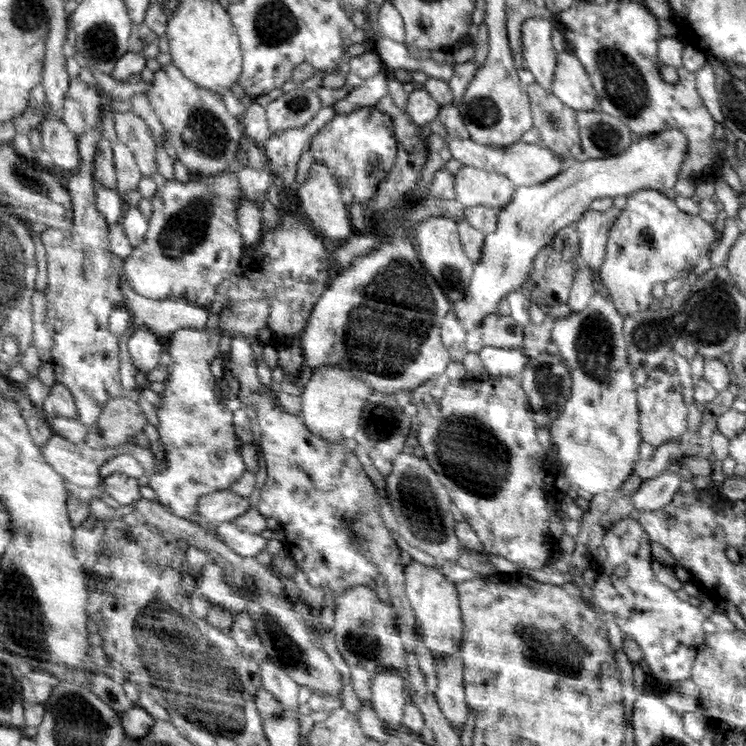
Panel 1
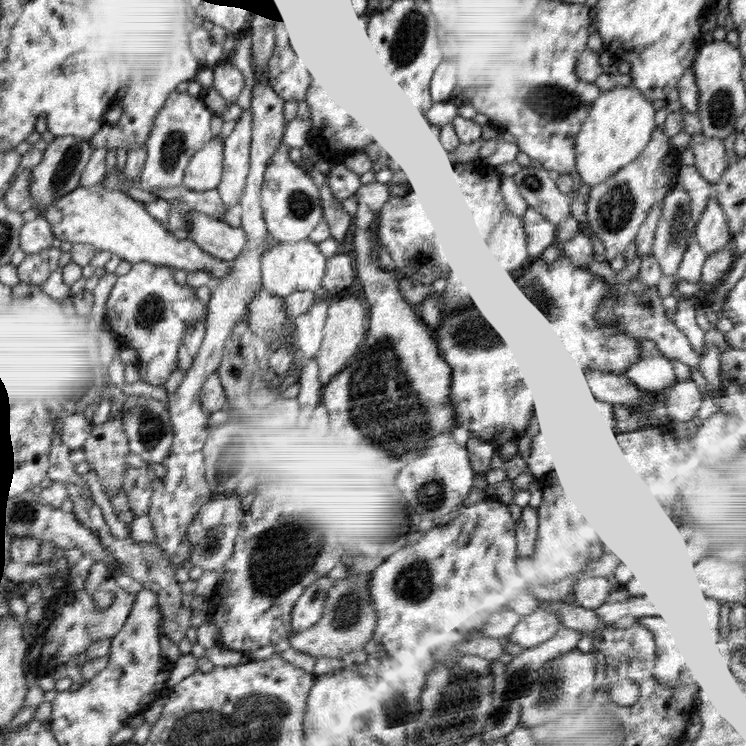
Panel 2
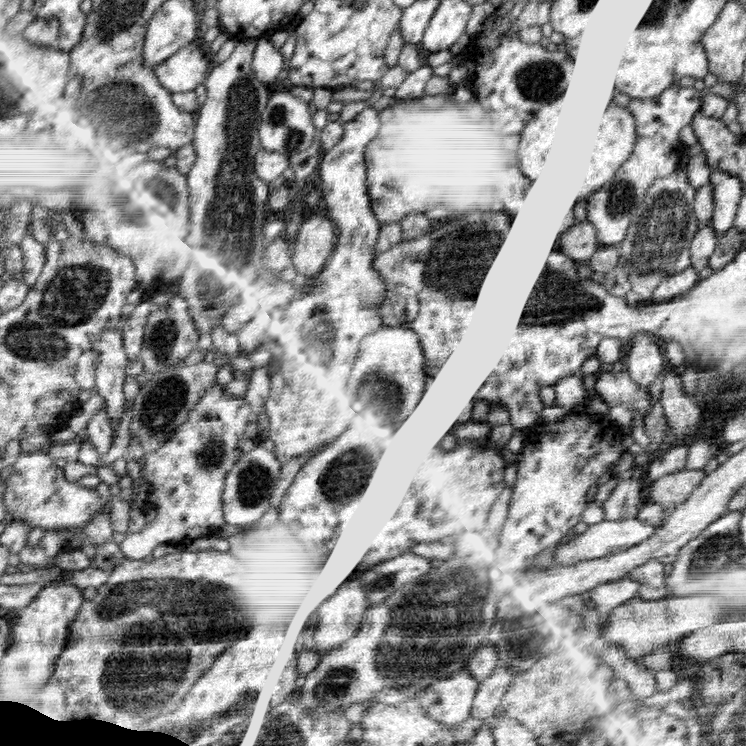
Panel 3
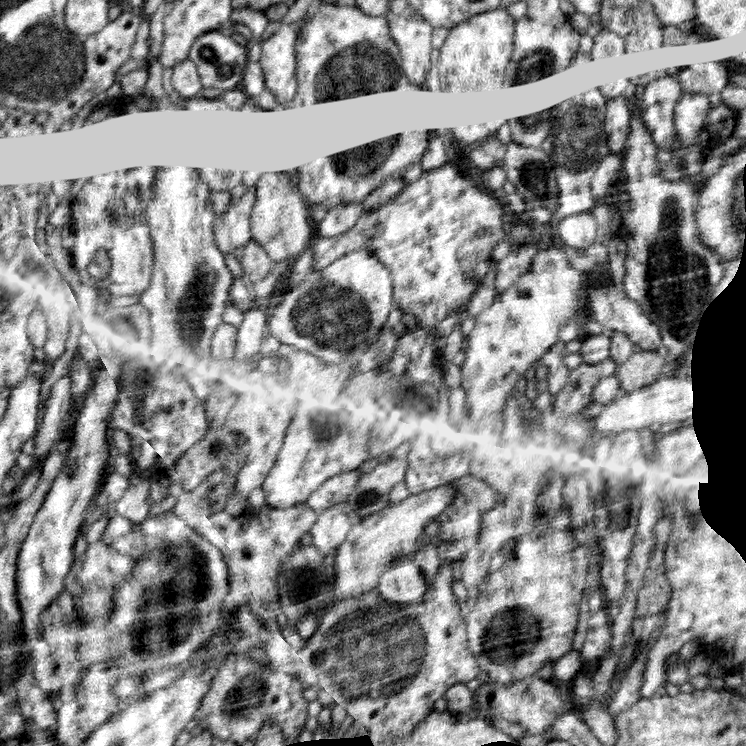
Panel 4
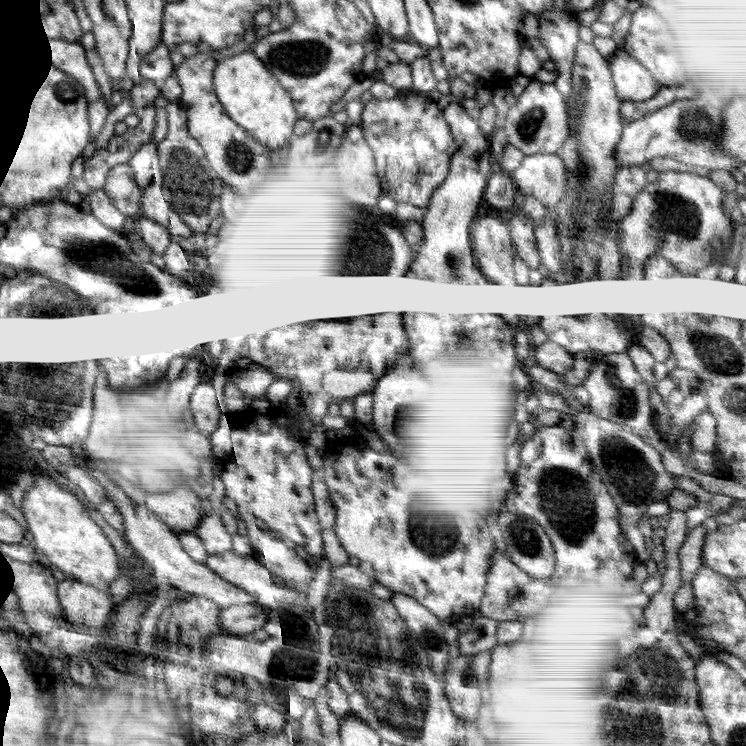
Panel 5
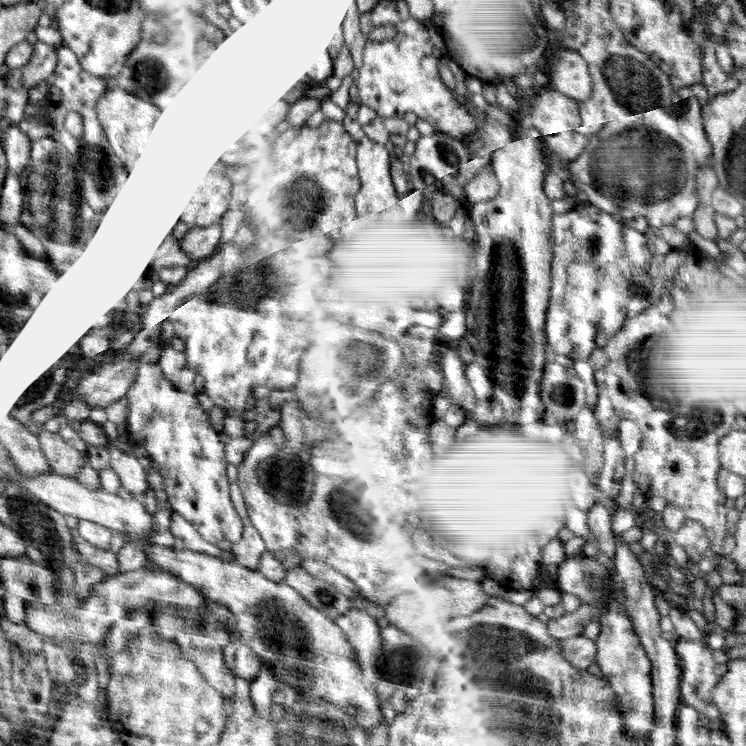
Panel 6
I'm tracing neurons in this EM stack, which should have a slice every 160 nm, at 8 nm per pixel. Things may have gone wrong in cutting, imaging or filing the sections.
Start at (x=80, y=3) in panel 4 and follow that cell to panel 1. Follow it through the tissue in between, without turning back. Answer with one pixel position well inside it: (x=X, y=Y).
(x=571, y=84)

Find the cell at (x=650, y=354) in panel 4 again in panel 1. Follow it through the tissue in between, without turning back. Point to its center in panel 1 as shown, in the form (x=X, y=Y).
(x=122, y=419)

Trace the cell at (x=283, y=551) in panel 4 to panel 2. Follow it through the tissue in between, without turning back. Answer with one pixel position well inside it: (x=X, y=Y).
(x=347, y=624)

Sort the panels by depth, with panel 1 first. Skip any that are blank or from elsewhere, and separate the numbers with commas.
1, 2, 5, 3, 6, 4

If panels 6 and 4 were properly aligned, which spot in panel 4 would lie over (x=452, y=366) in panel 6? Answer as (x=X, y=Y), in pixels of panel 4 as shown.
(x=249, y=318)

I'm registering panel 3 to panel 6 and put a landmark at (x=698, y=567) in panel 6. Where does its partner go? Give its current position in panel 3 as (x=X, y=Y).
(x=3, y=489)

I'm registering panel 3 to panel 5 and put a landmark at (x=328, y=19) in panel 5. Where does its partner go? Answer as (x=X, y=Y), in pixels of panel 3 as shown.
(x=502, y=31)

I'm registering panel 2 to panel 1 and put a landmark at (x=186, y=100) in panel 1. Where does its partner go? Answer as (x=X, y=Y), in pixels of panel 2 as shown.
(x=632, y=172)

